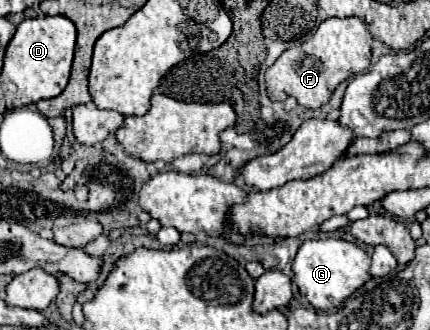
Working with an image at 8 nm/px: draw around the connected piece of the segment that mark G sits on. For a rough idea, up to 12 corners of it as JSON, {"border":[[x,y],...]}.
{"border":[[342,238],[306,240],[294,282],[316,310],[370,278],[370,256]]}

